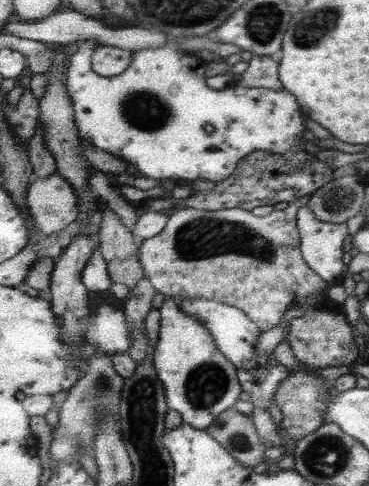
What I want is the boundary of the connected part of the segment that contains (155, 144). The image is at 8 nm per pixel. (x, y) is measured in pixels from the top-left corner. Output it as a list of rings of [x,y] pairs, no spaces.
[[[88,39],[71,56],[68,85],[71,86],[72,99],[76,101],[76,121],[79,122],[80,135],[84,140],[91,139],[96,146],[128,159],[130,167],[135,166],[146,177],[206,177],[212,181],[224,181],[236,171],[240,159],[258,149],[286,153],[288,161],[296,163],[294,166],[308,164],[308,159],[312,158],[312,154],[300,149],[300,143],[305,139],[306,123],[300,103],[288,89],[244,89],[244,85],[236,85],[224,91],[216,91],[208,83],[208,60],[184,53],[179,47],[166,46],[141,49],[135,52],[135,59],[126,72],[116,77],[104,77],[96,73],[94,68],[94,53],[99,45],[99,42]]]

